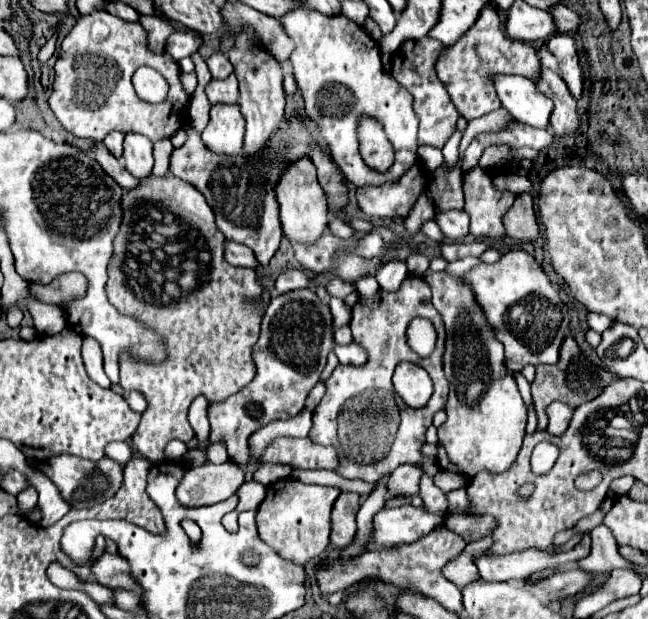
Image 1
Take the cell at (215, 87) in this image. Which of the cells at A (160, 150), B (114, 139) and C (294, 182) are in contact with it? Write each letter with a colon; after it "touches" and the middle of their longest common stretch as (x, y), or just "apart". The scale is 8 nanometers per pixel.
A: apart
B: apart
C: apart

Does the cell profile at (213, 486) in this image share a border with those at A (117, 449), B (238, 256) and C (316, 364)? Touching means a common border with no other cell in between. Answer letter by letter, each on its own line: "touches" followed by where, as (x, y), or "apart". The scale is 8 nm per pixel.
A: apart
B: apart
C: touches (236, 463)

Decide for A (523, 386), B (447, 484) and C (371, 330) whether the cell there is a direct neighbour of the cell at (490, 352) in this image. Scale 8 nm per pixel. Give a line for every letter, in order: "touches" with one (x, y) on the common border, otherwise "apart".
A: touches (518, 390)
B: touches (455, 473)
C: touches (445, 338)

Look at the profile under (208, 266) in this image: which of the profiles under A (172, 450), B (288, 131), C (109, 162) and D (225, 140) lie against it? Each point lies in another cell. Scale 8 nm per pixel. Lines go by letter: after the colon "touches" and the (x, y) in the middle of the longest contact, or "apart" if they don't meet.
A: touches (170, 441)
B: touches (203, 197)
C: touches (132, 187)
D: apart

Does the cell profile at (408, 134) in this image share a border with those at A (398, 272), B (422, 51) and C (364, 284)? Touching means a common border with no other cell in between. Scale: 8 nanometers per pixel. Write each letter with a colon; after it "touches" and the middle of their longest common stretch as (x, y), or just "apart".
A: apart
B: touches (411, 103)
C: apart

